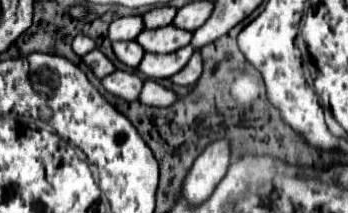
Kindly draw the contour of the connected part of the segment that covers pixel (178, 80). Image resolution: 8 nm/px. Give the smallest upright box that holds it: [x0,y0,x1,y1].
[170,52,202,86]

